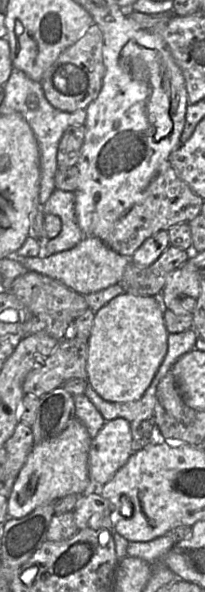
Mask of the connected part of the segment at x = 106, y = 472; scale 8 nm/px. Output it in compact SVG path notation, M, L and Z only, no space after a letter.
M116 418L104 423L92 439L88 453L88 473L95 487L106 484L132 455L130 424Z

